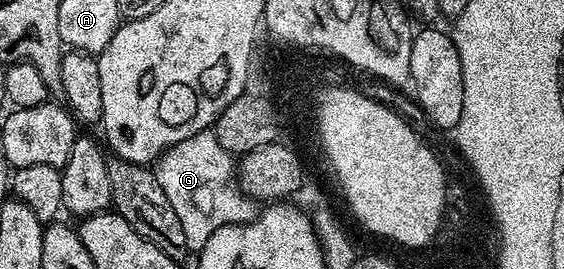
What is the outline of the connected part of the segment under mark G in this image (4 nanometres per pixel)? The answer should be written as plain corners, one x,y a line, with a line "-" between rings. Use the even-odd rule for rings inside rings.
214,131
193,134
193,138
174,144
159,157
153,171
157,182
161,182
161,190
165,190
165,198
169,198
173,210
177,210
177,218
181,218
188,249
202,248
221,226
246,224
256,215
256,201
237,187
236,161
217,142

